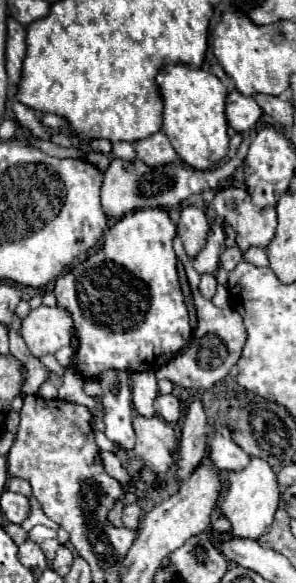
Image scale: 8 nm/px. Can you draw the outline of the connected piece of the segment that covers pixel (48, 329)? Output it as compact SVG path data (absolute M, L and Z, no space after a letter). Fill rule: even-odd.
M38 306L22 320L20 336L24 338L30 354L42 358L46 354L56 354L62 346L68 346L72 330L72 318L66 310L58 306Z

